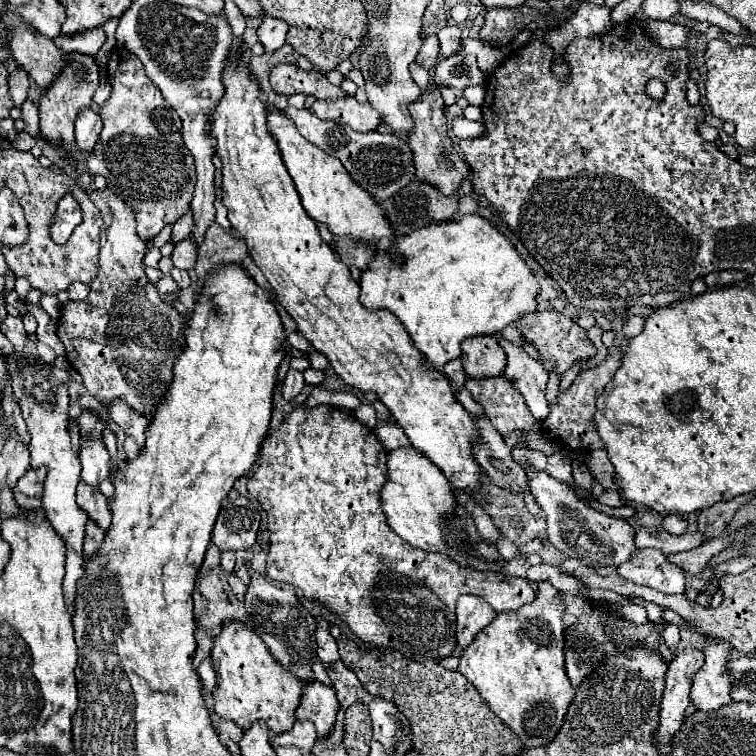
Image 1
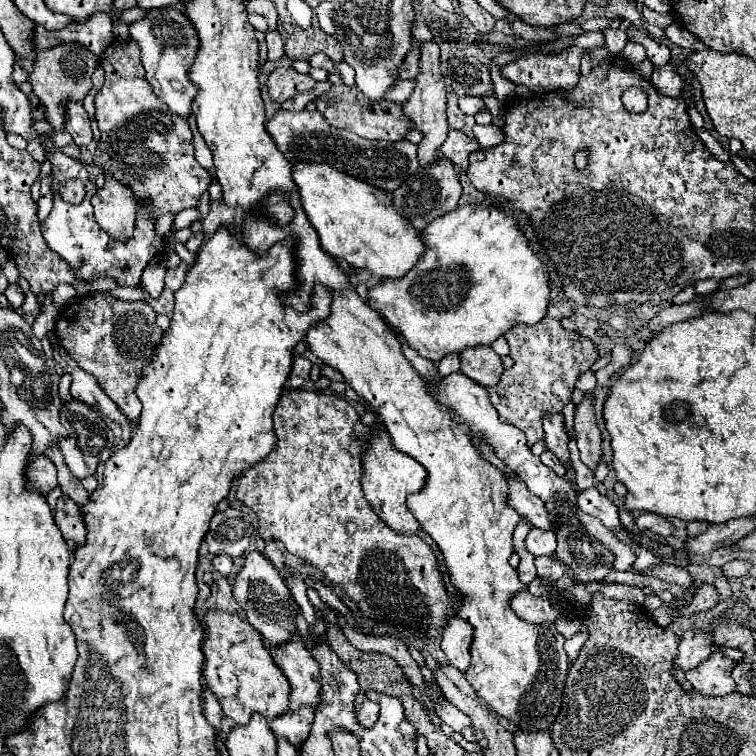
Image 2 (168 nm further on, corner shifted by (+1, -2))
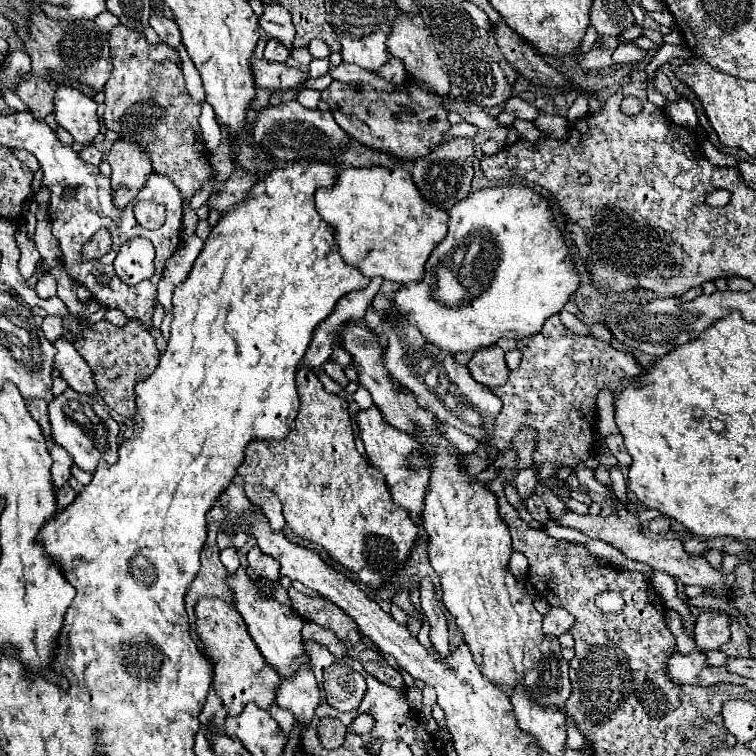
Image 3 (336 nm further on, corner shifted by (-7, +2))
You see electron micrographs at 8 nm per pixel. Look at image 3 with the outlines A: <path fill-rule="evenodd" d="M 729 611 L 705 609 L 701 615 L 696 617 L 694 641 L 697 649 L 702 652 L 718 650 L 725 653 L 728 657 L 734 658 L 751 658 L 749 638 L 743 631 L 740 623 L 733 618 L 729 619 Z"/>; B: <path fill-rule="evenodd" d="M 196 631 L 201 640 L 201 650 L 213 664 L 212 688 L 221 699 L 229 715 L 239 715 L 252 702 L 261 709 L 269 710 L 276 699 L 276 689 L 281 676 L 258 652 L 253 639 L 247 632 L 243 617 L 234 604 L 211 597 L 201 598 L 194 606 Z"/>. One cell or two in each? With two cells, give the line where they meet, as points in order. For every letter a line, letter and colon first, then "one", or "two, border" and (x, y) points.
A: two, border (733, 619), (730, 623), (728, 640), (717, 649)
B: one

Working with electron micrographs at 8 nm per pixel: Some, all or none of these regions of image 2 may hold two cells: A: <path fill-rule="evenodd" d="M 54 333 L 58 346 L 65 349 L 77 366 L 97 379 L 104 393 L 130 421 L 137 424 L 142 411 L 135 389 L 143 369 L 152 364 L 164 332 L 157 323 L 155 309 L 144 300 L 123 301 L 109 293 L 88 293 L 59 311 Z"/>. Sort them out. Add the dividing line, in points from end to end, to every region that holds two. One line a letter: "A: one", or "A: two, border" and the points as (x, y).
A: one

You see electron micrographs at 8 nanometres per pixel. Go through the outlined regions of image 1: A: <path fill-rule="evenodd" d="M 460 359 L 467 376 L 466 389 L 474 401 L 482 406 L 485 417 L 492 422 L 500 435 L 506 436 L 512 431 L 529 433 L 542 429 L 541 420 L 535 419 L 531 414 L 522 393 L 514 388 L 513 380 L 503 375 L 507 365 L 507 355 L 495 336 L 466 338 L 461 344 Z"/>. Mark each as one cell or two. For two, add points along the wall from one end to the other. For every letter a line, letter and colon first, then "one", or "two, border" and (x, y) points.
A: two, border (502, 375), (484, 377), (467, 378)

